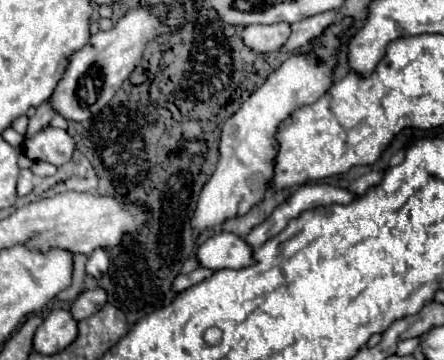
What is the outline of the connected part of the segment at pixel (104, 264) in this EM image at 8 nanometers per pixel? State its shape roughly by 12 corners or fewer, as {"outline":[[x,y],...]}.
{"outline":[[103,248],[89,256],[87,274],[101,278],[109,268]]}

